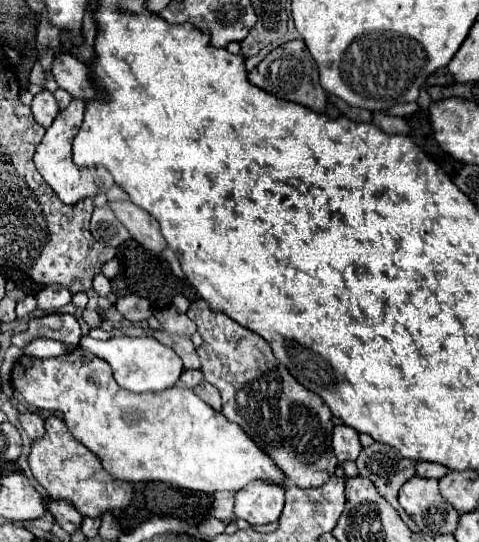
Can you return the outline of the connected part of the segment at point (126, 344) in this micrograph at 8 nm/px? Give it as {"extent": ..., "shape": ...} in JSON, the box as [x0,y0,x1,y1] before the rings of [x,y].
{"extent":[80,336,182,392],"shape":[[[90,336],[80,338],[80,346],[92,350],[96,356],[104,358],[112,370],[114,370],[114,378],[116,382],[130,392],[162,392],[166,388],[176,386],[176,382],[180,380],[182,374],[182,362],[176,356],[176,352],[164,344],[160,344],[154,338],[148,336],[140,336],[140,338],[130,338],[130,336],[114,336],[106,342],[94,340]]]}

